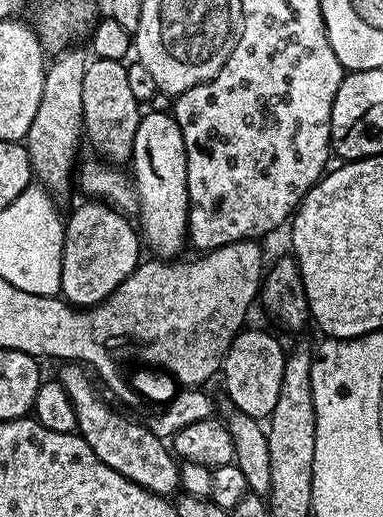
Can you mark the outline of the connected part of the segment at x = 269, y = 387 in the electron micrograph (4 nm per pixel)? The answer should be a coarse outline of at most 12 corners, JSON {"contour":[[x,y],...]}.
{"contour":[[250,328],[221,367],[226,401],[270,419],[281,396],[285,349]]}

